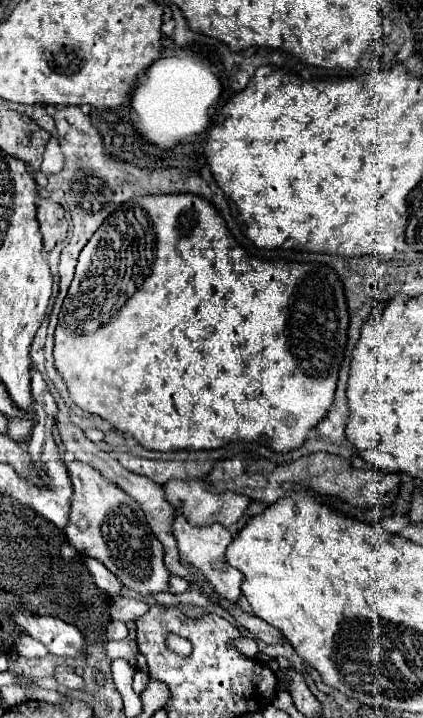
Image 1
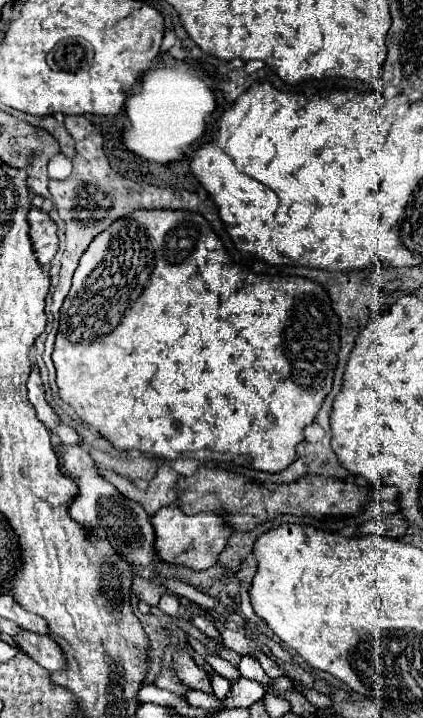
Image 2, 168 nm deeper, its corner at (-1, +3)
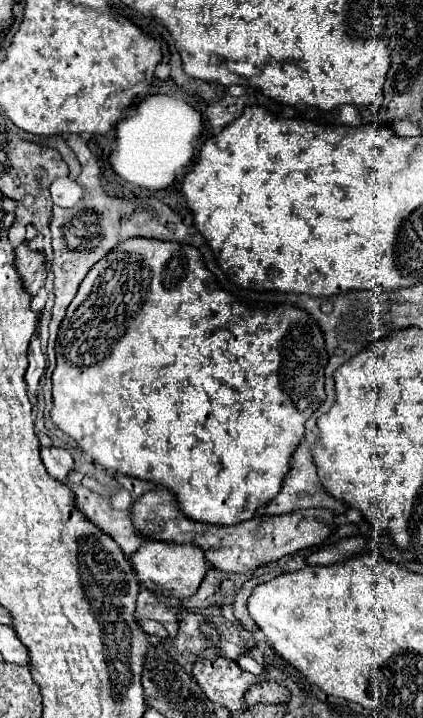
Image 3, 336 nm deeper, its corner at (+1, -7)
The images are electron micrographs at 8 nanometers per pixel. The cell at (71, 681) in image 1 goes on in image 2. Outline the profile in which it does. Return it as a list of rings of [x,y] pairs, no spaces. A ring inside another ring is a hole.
[[[21,630],[19,634],[13,636],[17,646],[27,652],[35,662],[39,662],[45,670],[57,672],[65,666],[65,656],[61,648],[49,638],[49,636],[39,636],[35,632]]]

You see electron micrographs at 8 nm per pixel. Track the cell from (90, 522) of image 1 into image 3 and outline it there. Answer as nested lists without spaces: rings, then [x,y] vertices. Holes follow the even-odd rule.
[[[55,446],[43,448],[43,450],[41,450],[41,458],[43,458],[43,464],[45,464],[47,472],[49,472],[53,478],[61,480],[61,482],[69,476],[69,472],[71,472],[73,466],[75,466],[73,456],[71,456],[69,450],[65,450],[65,448],[55,448]]]

